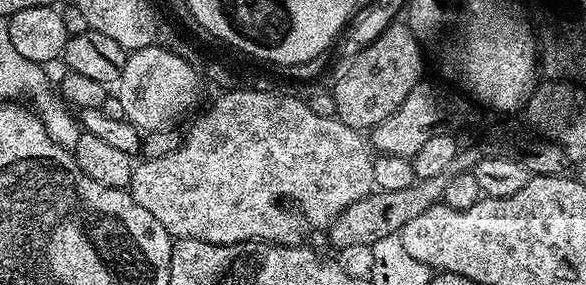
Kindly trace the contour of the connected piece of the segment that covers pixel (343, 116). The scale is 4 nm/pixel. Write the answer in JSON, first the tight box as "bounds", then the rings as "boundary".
{"bounds":[332,21,422,129],"boundary":[[[394,21],[375,41],[362,46],[333,87],[332,110],[336,118],[358,129],[372,129],[379,121],[387,121],[422,82],[421,47],[417,42],[419,39],[412,27]]]}

